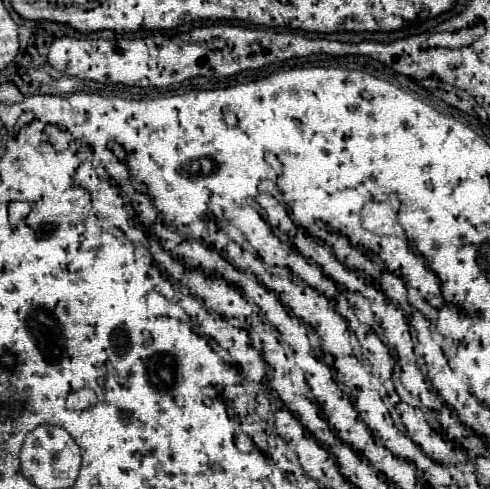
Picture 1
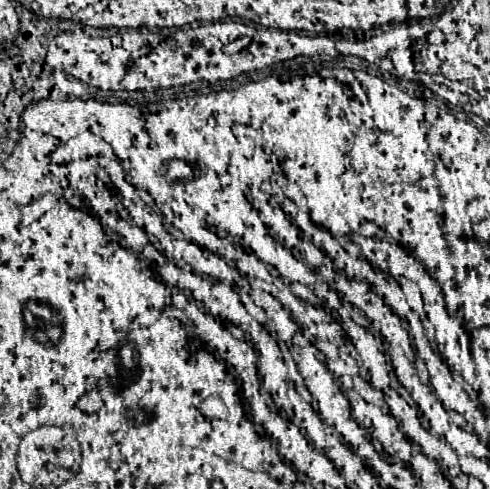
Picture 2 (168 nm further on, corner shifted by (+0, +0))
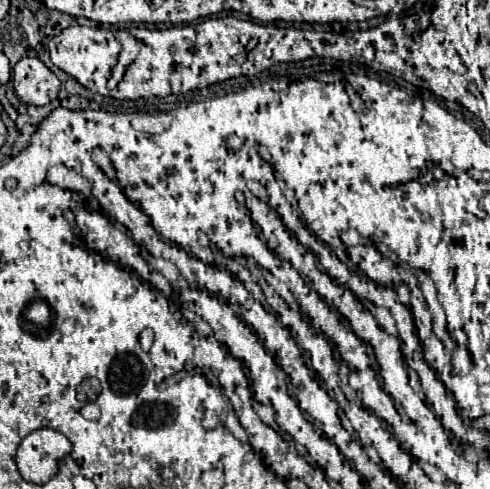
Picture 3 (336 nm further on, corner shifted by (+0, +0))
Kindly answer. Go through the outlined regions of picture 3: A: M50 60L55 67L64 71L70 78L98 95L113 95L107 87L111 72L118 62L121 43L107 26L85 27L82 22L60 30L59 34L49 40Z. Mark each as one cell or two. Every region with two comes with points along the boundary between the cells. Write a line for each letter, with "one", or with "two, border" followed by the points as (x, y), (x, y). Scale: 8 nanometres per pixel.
A: one

